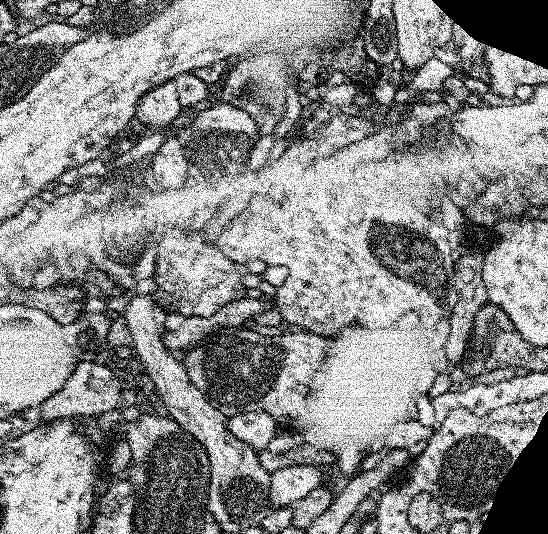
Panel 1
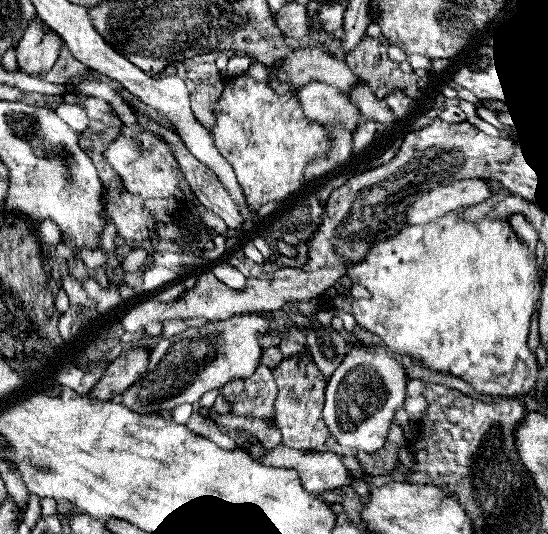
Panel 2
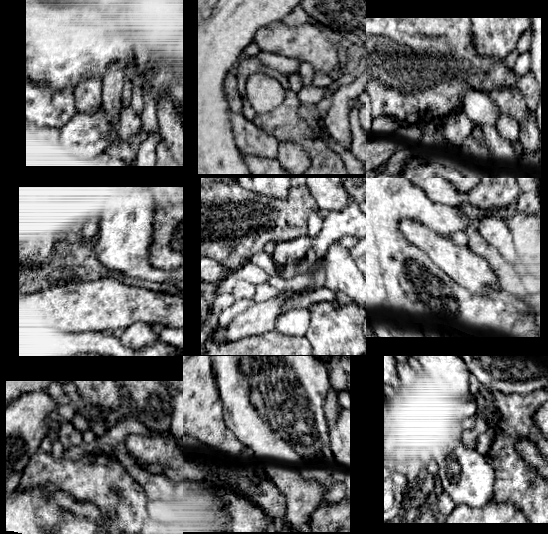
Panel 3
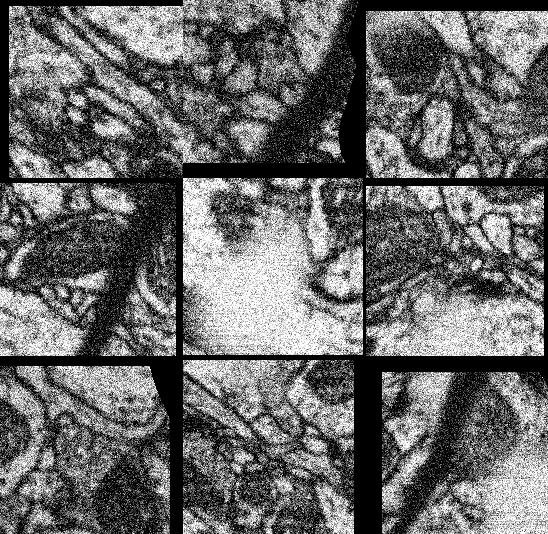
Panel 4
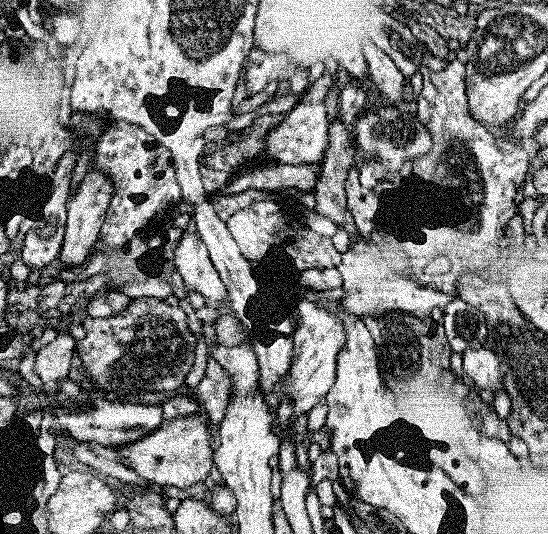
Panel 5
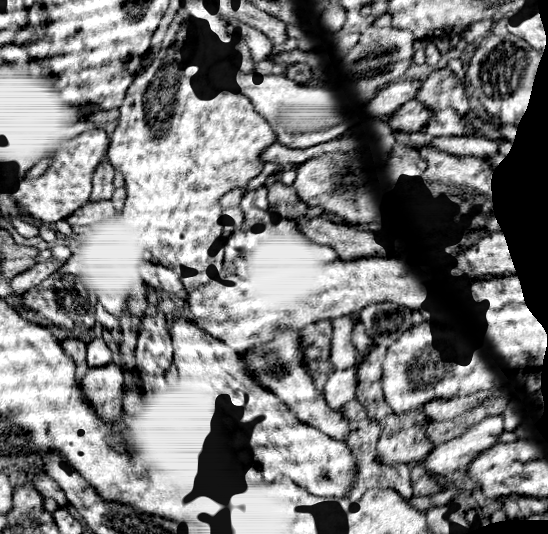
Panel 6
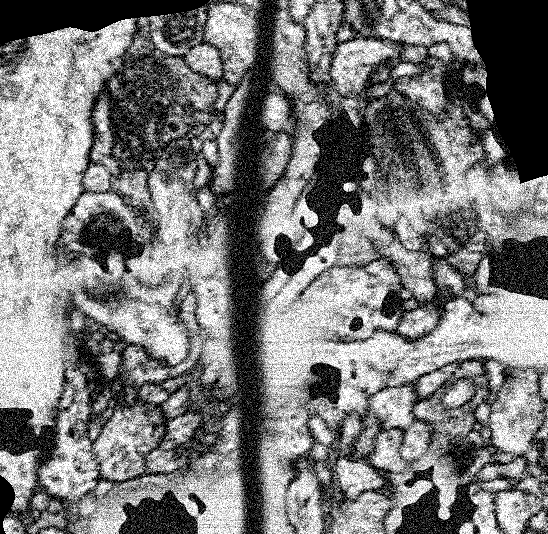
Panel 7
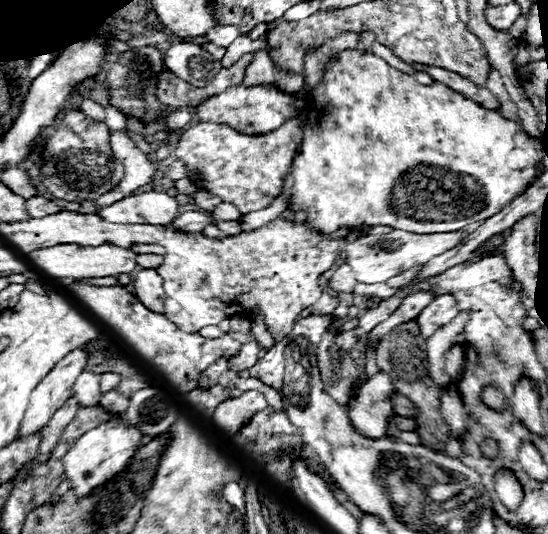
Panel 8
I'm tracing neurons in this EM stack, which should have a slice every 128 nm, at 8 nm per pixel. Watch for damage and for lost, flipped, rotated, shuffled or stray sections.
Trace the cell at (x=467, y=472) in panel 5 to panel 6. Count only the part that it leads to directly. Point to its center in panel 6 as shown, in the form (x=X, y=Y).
(x=276, y=363)

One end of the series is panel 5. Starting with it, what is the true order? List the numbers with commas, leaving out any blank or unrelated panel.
5, 8, 6, 1, 4, 2, 7, 3

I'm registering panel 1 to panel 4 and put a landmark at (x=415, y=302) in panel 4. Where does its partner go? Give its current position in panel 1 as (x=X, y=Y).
(x=434, y=321)

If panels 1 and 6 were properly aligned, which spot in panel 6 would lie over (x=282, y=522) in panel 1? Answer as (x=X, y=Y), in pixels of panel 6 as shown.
(x=386, y=111)

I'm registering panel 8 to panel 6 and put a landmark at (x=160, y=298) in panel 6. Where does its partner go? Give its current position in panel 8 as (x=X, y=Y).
(x=132, y=267)

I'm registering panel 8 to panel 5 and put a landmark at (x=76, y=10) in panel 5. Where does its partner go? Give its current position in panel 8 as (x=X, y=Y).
(x=399, y=35)

